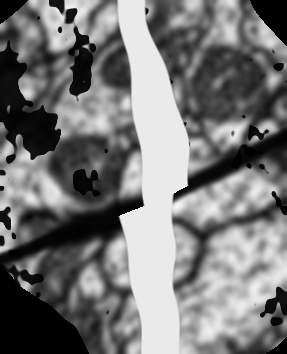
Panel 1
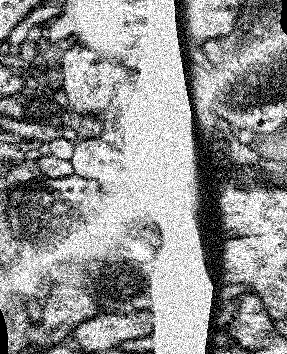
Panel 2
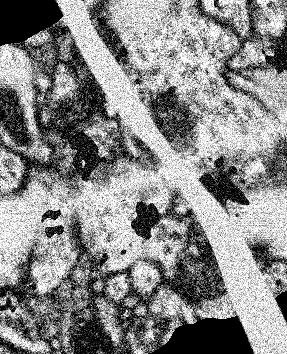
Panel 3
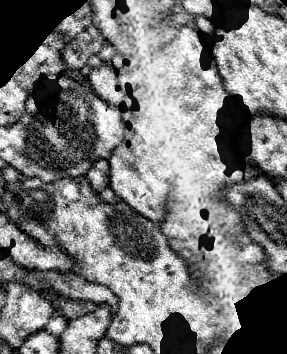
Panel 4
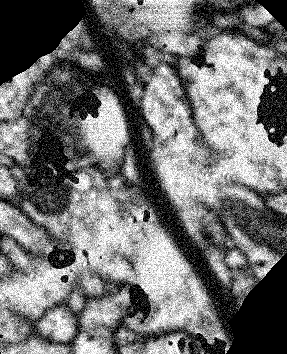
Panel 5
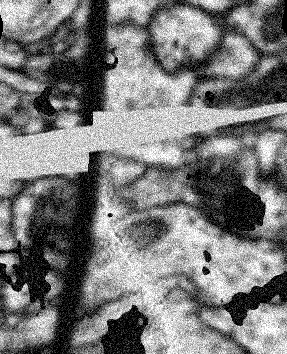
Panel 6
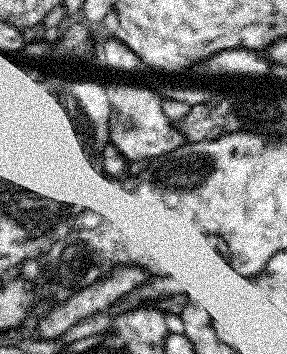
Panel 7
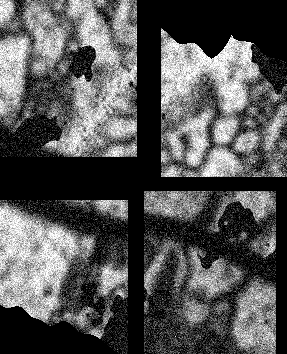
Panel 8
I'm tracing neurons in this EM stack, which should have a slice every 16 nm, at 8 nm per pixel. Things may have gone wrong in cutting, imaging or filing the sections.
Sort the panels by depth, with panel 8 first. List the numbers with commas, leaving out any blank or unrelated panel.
8, 3, 2, 5, 1, 4, 7, 6

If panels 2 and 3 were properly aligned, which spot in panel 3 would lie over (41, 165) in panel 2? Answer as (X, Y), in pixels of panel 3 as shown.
(151, 294)

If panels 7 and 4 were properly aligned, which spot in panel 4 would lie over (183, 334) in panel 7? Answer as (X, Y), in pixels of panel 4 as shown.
(57, 336)

